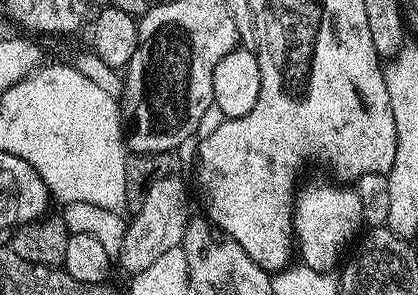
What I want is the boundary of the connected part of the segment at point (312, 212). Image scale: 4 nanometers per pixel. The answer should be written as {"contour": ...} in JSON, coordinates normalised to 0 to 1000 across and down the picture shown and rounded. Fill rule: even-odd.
{"contour":[[[780,624],[722,644],[706,661],[699,725],[711,864],[720,892],[746,919],[797,919],[804,888],[816,885],[821,844],[833,827],[837,834],[868,776],[866,685],[847,637],[823,644],[799,624]]]}

